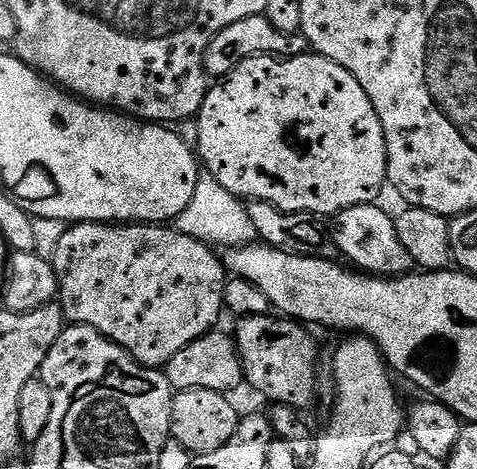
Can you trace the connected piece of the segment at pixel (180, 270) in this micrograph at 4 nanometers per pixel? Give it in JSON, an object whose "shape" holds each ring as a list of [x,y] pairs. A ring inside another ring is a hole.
{"shape":[[[80,222],[67,226],[53,259],[54,272],[58,274],[58,299],[63,316],[71,324],[96,329],[104,337],[108,337],[113,343],[123,347],[142,366],[155,369],[165,368],[166,362],[172,357],[176,357],[176,353],[180,353],[180,349],[184,349],[184,345],[192,345],[192,341],[215,330],[219,326],[218,318],[224,315],[224,289],[228,272],[225,262],[217,253],[219,254],[211,244],[201,243],[196,237],[188,237],[170,225],[115,225],[113,223]]]}

